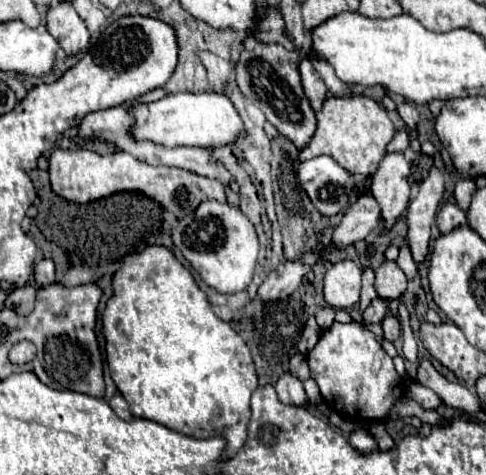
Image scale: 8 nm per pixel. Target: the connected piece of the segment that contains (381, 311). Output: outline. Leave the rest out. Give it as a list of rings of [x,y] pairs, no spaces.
[[[376,298],[364,312],[362,312],[362,324],[380,324],[386,316],[386,302],[382,298]]]

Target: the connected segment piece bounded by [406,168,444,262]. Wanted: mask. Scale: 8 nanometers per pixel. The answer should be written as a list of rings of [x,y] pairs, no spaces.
[[[432,168],[430,176],[422,182],[418,196],[410,202],[406,210],[408,220],[408,242],[414,262],[424,260],[430,242],[430,226],[434,222],[438,204],[444,194],[444,176],[440,170]]]

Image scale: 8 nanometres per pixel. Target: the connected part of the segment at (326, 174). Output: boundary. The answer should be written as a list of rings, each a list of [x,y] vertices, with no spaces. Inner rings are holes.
[[[316,156],[298,166],[298,180],[312,204],[324,216],[342,212],[350,202],[356,178],[344,170],[332,156]]]

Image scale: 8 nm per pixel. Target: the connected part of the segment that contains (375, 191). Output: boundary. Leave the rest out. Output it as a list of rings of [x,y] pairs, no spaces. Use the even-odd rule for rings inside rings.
[[[386,154],[380,162],[378,172],[372,176],[372,196],[380,204],[382,210],[382,228],[378,230],[380,236],[388,234],[394,224],[400,220],[402,212],[408,206],[410,198],[410,164],[404,160],[402,154]]]

